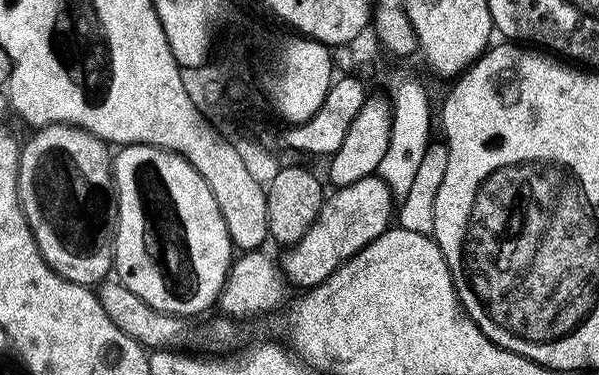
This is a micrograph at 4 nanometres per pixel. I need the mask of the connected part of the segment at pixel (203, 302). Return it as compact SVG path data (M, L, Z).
M142 143L128 144L118 151L111 159L113 191L117 194L117 223L111 240L116 278L135 297L143 297L147 305L172 315L194 317L220 300L235 258L227 221L223 221L215 193L179 153Z

